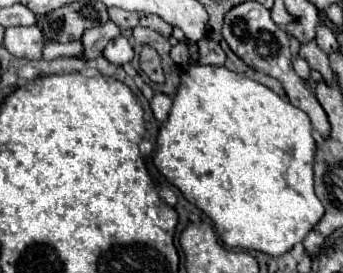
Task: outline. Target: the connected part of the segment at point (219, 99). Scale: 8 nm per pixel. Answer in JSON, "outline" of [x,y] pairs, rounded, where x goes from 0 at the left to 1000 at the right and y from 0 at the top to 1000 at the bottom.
{"outline":[[[554,231],[542,253],[531,253],[525,267],[525,319],[513,333],[513,348],[501,355],[501,399],[490,414],[484,451],[472,451],[461,502],[455,502],[455,560],[449,560],[449,604],[461,612],[461,626],[501,670],[513,678],[531,714],[566,744],[583,773],[595,773],[618,810],[624,810],[624,839],[633,864],[653,897],[676,905],[676,912],[735,912],[735,919],[764,919],[781,934],[822,934],[834,919],[845,919],[863,890],[875,890],[892,853],[933,810],[933,795],[945,788],[945,751],[927,736],[921,707],[915,707],[915,553],[921,553],[921,524],[910,509],[910,458],[898,421],[857,392],[834,355],[810,355],[799,333],[787,333],[781,319],[770,319],[764,304],[746,304],[700,267],[682,267],[659,245],[624,245],[624,238],[583,238],[583,231]]]}

